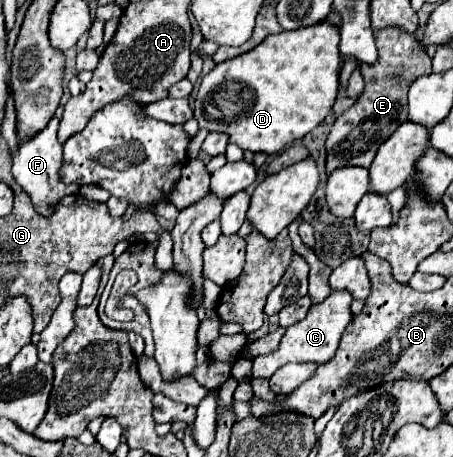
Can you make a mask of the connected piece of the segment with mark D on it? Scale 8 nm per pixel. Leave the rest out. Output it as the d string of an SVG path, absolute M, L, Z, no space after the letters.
M329 20L317 22L313 26L279 32L267 36L251 52L237 56L229 62L217 64L201 82L201 88L195 98L194 118L200 128L209 132L221 130L229 134L229 142L251 152L277 154L285 146L301 140L309 134L325 116L331 112L337 92L339 92L339 70L341 70L341 52L339 52L339 26L333 26Z

